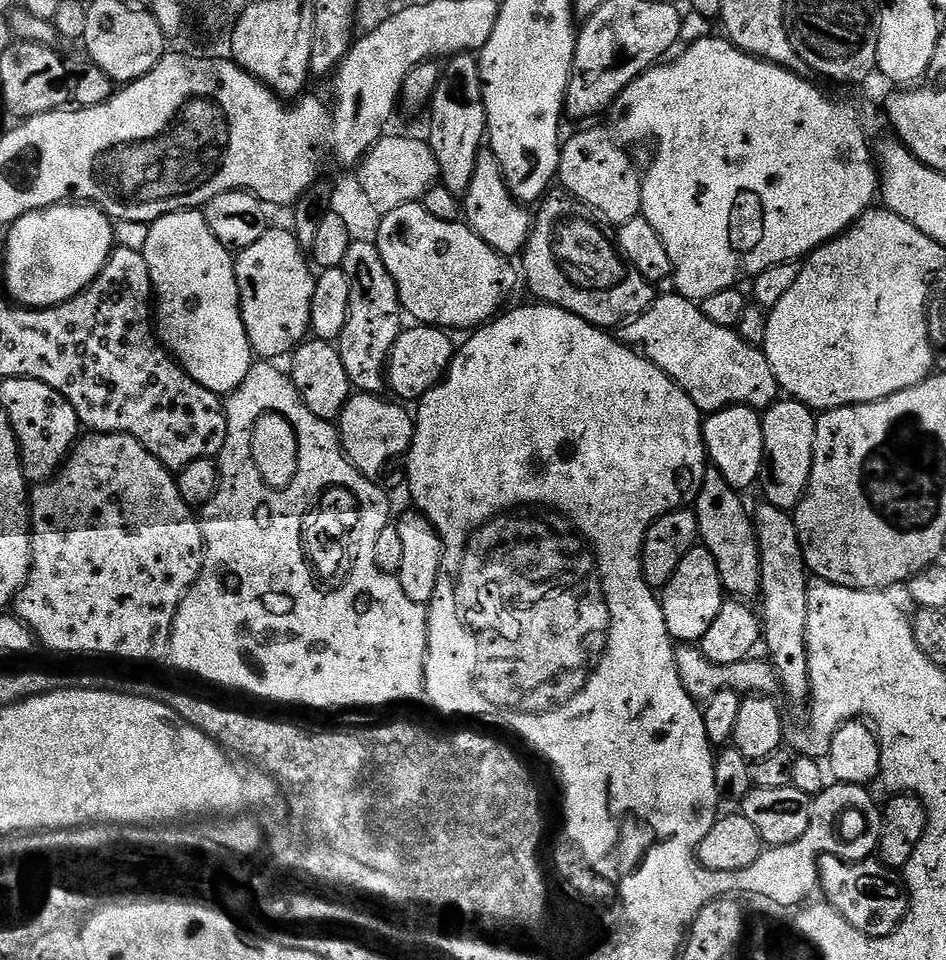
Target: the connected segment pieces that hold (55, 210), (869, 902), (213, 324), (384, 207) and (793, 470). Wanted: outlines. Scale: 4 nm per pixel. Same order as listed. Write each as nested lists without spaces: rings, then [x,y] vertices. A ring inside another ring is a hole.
[[[65,202],[63,204],[55,204],[49,208],[41,208],[38,212],[28,212],[22,218],[18,218],[11,225],[12,228],[8,232],[8,253],[4,256],[4,284],[7,295],[11,297],[17,305],[20,306],[39,306],[42,308],[55,308],[58,304],[66,304],[74,299],[79,292],[89,288],[100,277],[100,271],[106,266],[106,262],[111,258],[114,251],[114,245],[117,243],[116,230],[113,221],[108,213],[101,208],[97,208],[95,204],[87,202]]]
[[[822,856],[818,863],[819,865],[819,875],[818,875],[818,888],[822,893],[824,891],[823,899],[835,906],[838,910],[838,914],[842,914],[844,919],[844,924],[847,925],[849,929],[855,930],[860,933],[861,936],[889,936],[902,921],[904,921],[904,916],[908,912],[908,902],[909,899],[906,895],[906,889],[904,886],[904,881],[902,879],[901,873],[899,871],[893,870],[888,867],[887,864],[881,862],[876,858],[869,858],[866,860],[845,860],[843,856]]]
[[[200,210],[171,212],[150,225],[143,250],[150,270],[154,308],[158,313],[158,336],[184,373],[215,396],[224,398],[236,391],[254,363],[254,353],[240,313],[240,291],[236,265],[229,249],[210,230],[207,215]]]
[[[386,134],[361,160],[356,177],[370,201],[383,216],[400,205],[421,199],[437,183],[439,176],[437,158],[427,141]]]
[[[791,398],[777,399],[762,416],[764,422],[764,463],[766,479],[763,481],[767,503],[781,510],[795,509],[804,491],[808,488],[808,479],[812,469],[814,454],[814,434],[816,416],[813,409],[799,400]]]

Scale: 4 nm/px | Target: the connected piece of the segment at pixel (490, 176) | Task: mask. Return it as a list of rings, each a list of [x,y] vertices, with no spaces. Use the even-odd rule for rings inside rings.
[[[491,150],[481,151],[477,158],[476,173],[473,174],[470,185],[472,196],[472,220],[470,227],[477,232],[495,252],[509,258],[515,257],[528,243],[528,236],[534,223],[529,209],[510,194],[504,184],[504,176],[500,173],[500,163]]]

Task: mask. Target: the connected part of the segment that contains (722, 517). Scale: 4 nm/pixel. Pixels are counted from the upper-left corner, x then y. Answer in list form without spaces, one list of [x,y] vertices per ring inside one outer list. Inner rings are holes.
[[[708,470],[694,505],[696,527],[703,547],[708,548],[710,554],[714,554],[714,562],[718,562],[718,574],[725,589],[736,598],[756,598],[760,594],[760,547],[756,541],[756,529],[749,513],[744,513],[740,496],[741,493],[731,488],[720,472]]]

